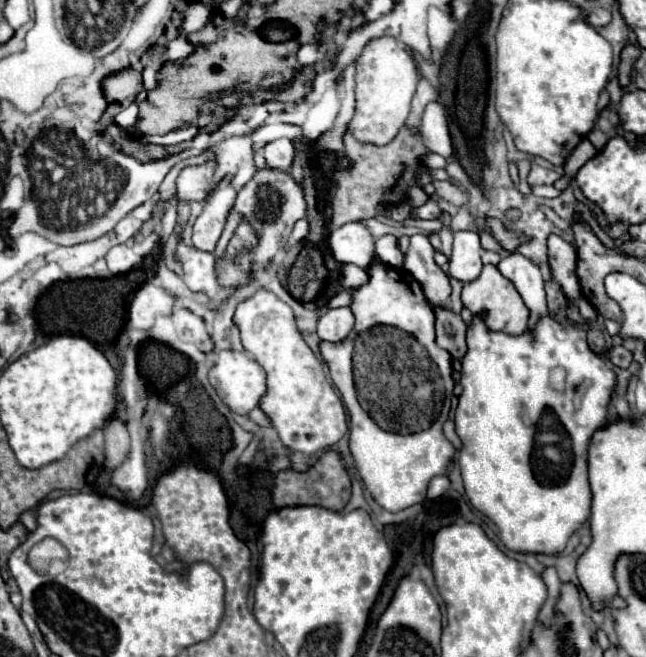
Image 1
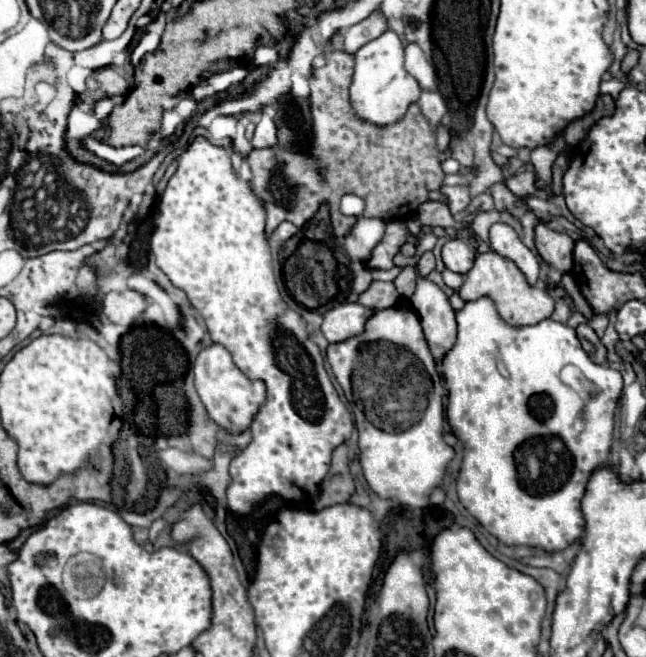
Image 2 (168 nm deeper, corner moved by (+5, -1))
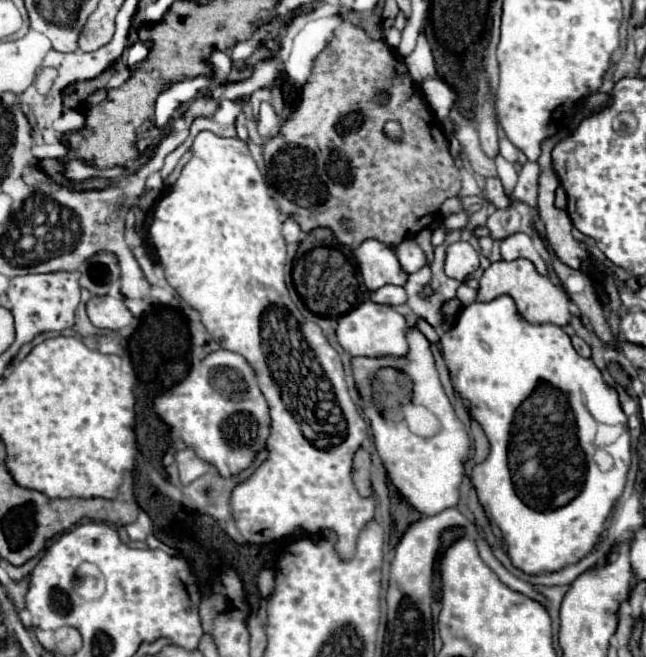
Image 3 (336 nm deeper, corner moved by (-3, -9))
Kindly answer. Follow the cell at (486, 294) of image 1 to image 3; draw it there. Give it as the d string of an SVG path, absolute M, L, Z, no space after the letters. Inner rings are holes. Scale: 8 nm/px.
M518 258L514 262L494 262L480 278L480 290L478 290L478 300L488 302L488 298L498 298L502 294L510 294L516 300L516 306L520 314L534 324L542 322L552 322L558 326L566 326L572 320L570 312L570 298L560 286L556 286L548 276L542 276L536 272L534 264L526 258Z

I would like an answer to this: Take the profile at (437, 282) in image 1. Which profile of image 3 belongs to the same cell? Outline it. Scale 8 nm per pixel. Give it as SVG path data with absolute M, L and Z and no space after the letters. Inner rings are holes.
M404 240L396 246L396 256L400 260L400 266L406 274L418 272L426 264L426 256L422 248L416 244L416 240Z

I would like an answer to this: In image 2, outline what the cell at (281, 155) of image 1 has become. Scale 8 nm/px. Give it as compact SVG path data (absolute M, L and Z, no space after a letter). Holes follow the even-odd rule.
M266 108L262 112L262 120L258 122L254 138L252 138L252 148L274 148L278 144L276 124L274 124L272 116L266 114L266 112L272 112L272 108Z

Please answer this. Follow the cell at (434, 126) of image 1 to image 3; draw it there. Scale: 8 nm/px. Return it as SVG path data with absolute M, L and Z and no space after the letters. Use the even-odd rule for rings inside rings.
M433 76L420 82L420 90L422 90L428 106L436 114L436 118L444 120L454 104L454 92L448 88L448 84L440 77Z

